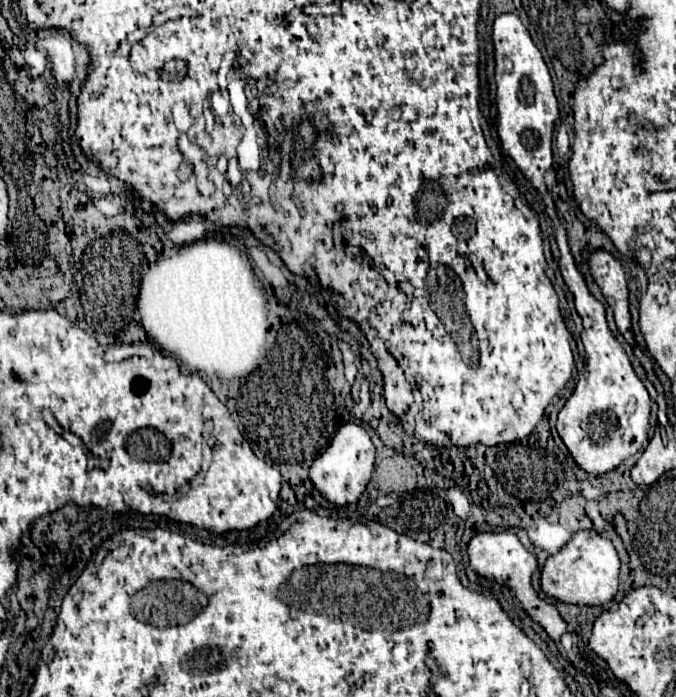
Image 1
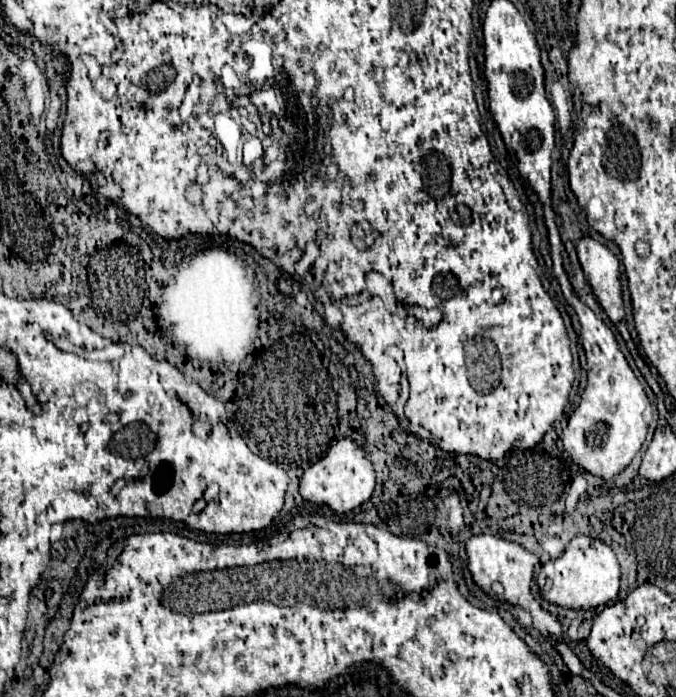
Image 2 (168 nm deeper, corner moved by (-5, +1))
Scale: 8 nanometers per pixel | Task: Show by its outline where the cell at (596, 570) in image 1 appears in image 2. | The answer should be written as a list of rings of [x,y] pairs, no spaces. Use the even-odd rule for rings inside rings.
[[[576,536],[566,546],[564,554],[542,566],[536,576],[540,594],[544,600],[562,608],[596,608],[616,600],[620,588],[620,566],[610,546],[590,536]]]

